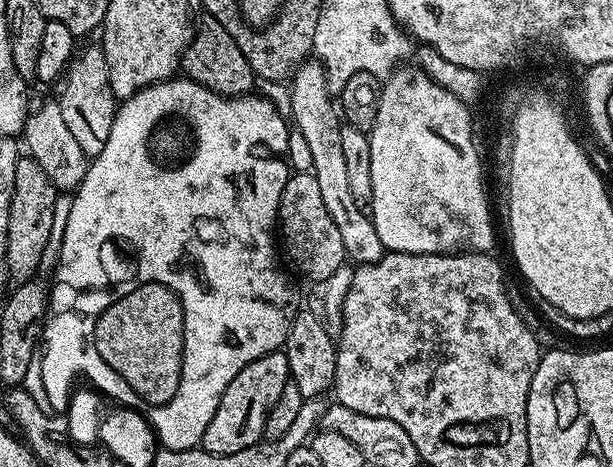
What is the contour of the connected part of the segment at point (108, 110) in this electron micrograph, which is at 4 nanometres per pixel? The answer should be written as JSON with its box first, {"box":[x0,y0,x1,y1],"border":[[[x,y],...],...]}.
{"box":[59,45,119,157],"border":[[[93,45],[74,58],[63,76],[64,83],[59,102],[67,129],[71,129],[86,157],[103,153],[103,145],[107,145],[111,137],[111,125],[117,116],[119,100],[111,89],[111,73],[107,73],[107,57],[100,45]]]}

